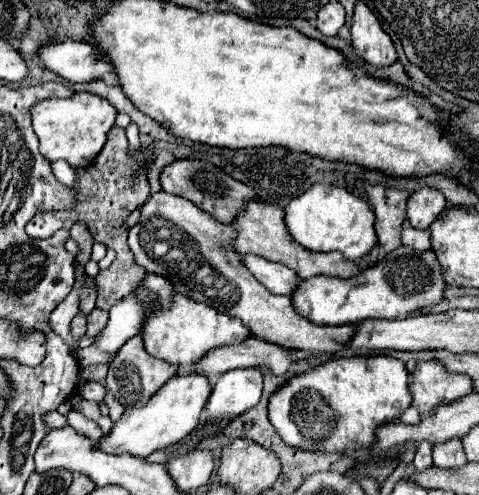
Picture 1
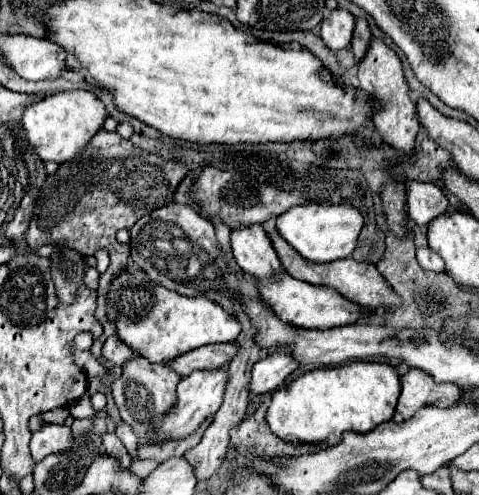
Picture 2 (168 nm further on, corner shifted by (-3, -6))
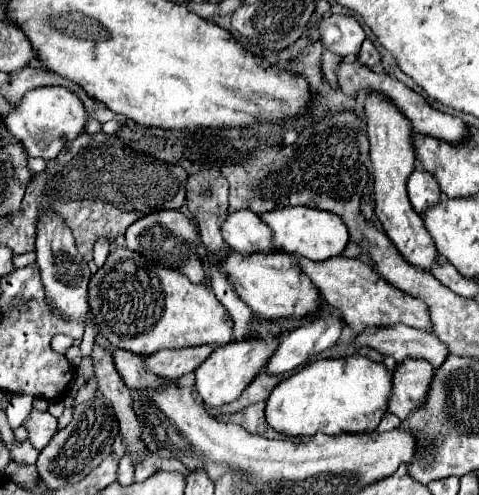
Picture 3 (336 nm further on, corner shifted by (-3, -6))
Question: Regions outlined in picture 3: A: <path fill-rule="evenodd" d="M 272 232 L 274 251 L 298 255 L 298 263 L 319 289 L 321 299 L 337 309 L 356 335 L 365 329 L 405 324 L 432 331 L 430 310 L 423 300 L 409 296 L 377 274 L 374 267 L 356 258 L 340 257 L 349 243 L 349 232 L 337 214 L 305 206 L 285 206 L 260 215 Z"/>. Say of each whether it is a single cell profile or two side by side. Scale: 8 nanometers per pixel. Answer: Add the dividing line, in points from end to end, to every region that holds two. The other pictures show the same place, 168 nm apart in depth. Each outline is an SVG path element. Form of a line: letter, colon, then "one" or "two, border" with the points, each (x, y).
A: two, border (298, 256), (314, 260), (339, 256)

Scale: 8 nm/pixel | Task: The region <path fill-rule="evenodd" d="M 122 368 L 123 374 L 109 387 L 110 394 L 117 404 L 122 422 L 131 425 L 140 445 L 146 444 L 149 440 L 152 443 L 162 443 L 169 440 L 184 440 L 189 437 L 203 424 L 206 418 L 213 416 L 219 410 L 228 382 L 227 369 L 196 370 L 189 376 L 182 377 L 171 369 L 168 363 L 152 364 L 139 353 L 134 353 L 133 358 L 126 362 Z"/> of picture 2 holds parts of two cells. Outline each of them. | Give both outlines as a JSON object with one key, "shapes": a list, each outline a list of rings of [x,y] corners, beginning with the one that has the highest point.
{"shapes":[[[[134,353],[133,358],[122,367],[119,378],[110,385],[111,395],[117,404],[122,422],[131,425],[133,433],[137,435],[140,445],[149,441],[148,431],[160,425],[161,421],[172,409],[176,399],[176,389],[182,376],[166,364],[152,364],[139,353]]],[[[227,369],[196,370],[189,376],[182,377],[176,389],[175,404],[168,410],[158,427],[148,431],[149,440],[159,443],[184,440],[203,424],[206,418],[213,416],[221,407],[223,395],[228,382]]]]}

